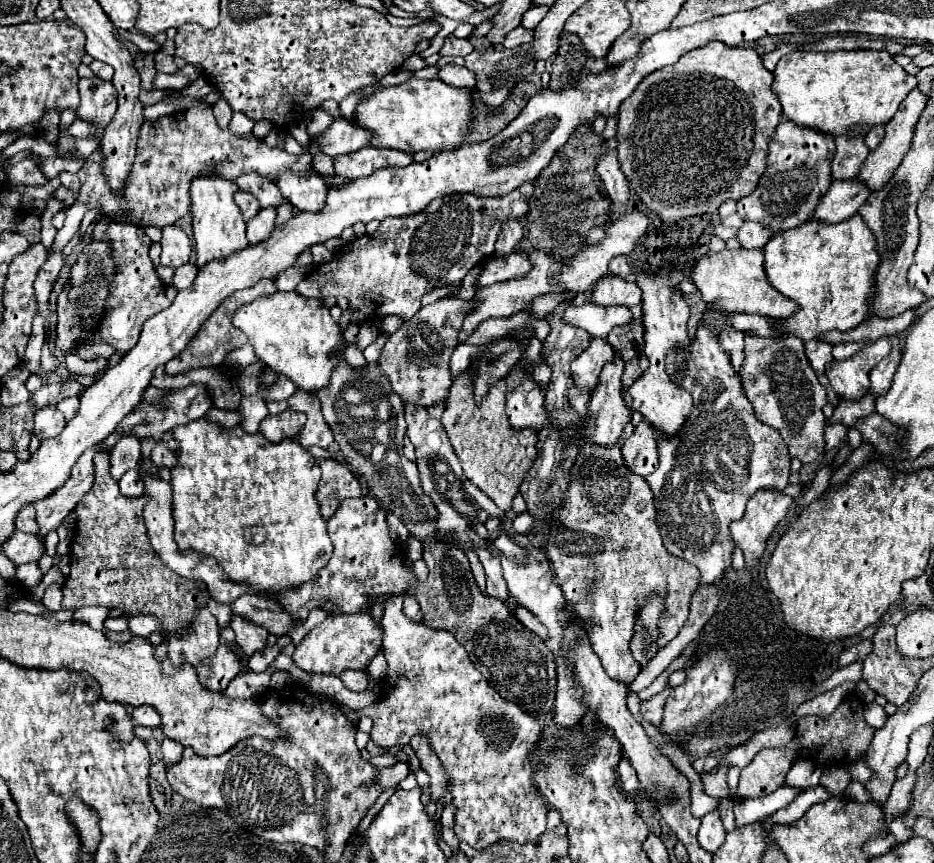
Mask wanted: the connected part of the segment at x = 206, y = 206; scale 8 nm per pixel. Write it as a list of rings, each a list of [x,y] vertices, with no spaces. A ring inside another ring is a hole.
[[[203,174],[191,182],[191,216],[193,216],[193,234],[195,234],[195,252],[197,266],[205,266],[211,260],[225,260],[227,256],[249,246],[245,236],[245,220],[239,206],[233,200],[237,184],[223,180],[213,174]]]

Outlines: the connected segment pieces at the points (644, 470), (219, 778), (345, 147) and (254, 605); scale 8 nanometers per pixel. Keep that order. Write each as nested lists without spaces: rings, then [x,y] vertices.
[[[641,422],[633,436],[621,446],[625,466],[641,478],[647,478],[657,468],[657,440],[649,422]]]
[[[241,742],[237,748],[227,754],[215,758],[201,758],[191,748],[185,748],[179,764],[167,770],[167,780],[171,788],[187,800],[193,800],[201,806],[225,806],[225,798],[221,798],[221,782],[225,782],[225,774],[229,774],[229,762],[233,762],[233,754],[241,756]]]
[[[335,120],[325,132],[321,132],[307,146],[302,146],[295,138],[291,138],[291,134],[287,134],[283,150],[289,154],[309,152],[313,157],[316,153],[323,152],[335,158],[337,154],[351,154],[363,146],[369,146],[371,136],[373,134],[369,134],[369,130],[361,130],[357,124],[349,120]]]
[[[243,594],[235,602],[231,602],[231,614],[251,620],[253,624],[267,628],[275,636],[283,636],[287,630],[295,628],[293,620],[285,610],[279,608],[279,604],[269,602],[267,598],[253,598],[251,594]]]

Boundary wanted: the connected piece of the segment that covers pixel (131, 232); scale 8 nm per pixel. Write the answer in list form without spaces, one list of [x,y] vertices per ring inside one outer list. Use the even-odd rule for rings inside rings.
[[[101,218],[93,228],[91,240],[109,242],[111,258],[115,258],[115,274],[109,282],[109,298],[105,300],[105,310],[99,316],[97,330],[101,334],[101,340],[111,344],[117,352],[125,354],[137,344],[145,320],[149,320],[153,314],[161,312],[171,304],[165,296],[167,286],[155,274],[155,268],[149,258],[151,240],[139,226],[117,224],[109,218]]]

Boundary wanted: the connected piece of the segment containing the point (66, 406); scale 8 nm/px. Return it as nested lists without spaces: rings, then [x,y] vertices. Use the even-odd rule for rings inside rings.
[[[73,396],[73,398],[63,398],[63,400],[59,400],[59,404],[57,404],[57,408],[63,412],[63,416],[65,416],[67,420],[77,414],[77,406],[79,406],[79,398],[77,398],[77,396]]]

